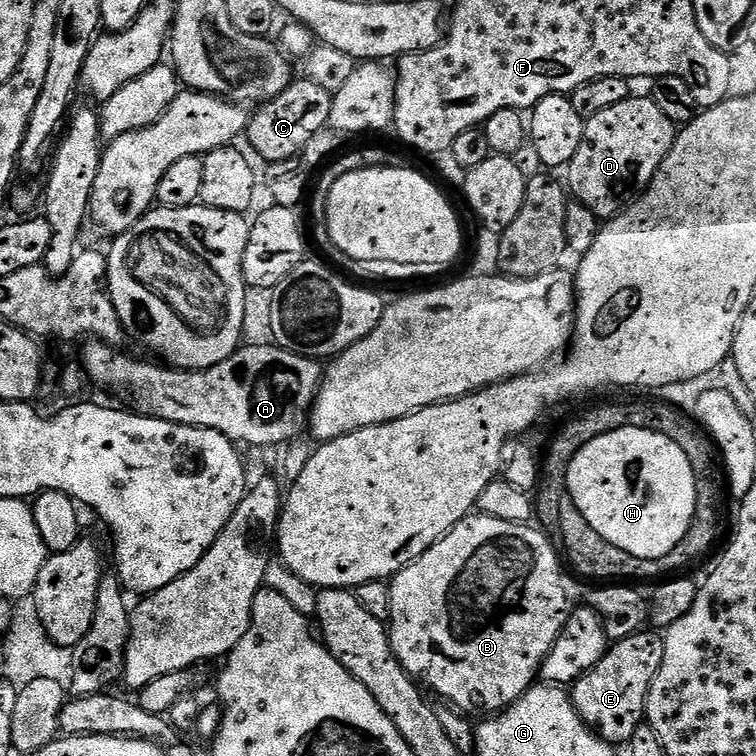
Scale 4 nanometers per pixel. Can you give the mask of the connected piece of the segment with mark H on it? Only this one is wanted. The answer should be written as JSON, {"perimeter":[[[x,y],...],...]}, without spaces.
{"perimeter":[[[619,428],[610,434],[602,434],[572,459],[567,461],[568,492],[567,499],[574,502],[574,506],[598,530],[610,546],[618,546],[618,550],[626,550],[633,561],[657,560],[670,554],[686,538],[692,525],[692,519],[698,507],[696,501],[696,483],[698,477],[692,468],[692,460],[666,434],[656,432],[653,428]]]}

